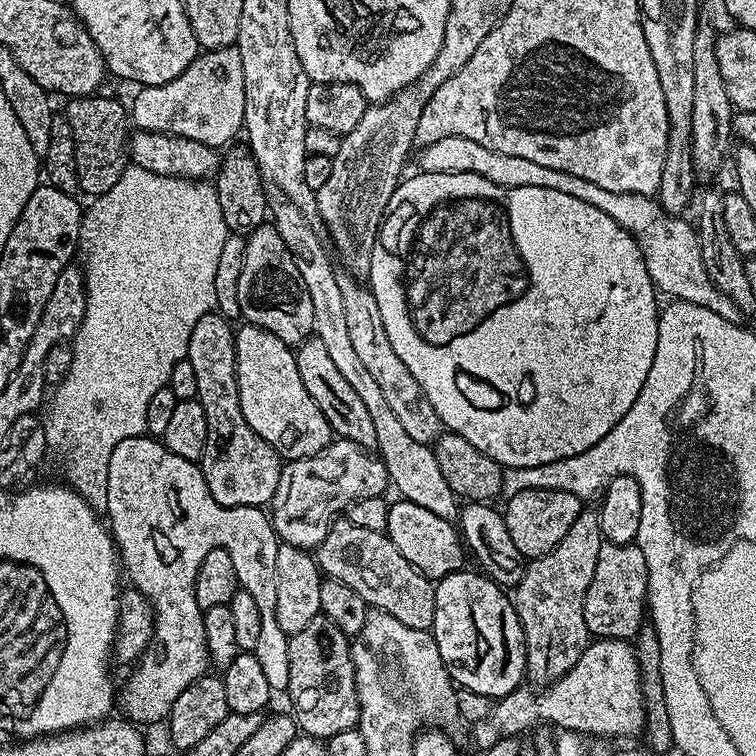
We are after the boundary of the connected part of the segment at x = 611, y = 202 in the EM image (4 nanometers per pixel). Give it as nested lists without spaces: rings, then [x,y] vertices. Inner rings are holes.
[[[461,136],[438,138],[438,142],[423,145],[415,153],[416,168],[430,174],[478,174],[486,178],[486,182],[494,182],[494,186],[517,188],[518,186],[542,186],[542,190],[559,190],[561,194],[571,194],[582,202],[590,202],[590,206],[598,206],[602,214],[610,214],[622,230],[634,237],[644,255],[646,270],[652,279],[657,293],[668,295],[672,300],[694,302],[694,306],[706,306],[706,310],[714,310],[714,314],[722,314],[722,318],[739,321],[741,312],[736,303],[725,292],[720,292],[714,282],[706,274],[706,266],[702,266],[702,250],[700,236],[695,227],[684,220],[675,220],[670,213],[664,212],[665,205],[651,196],[602,190],[602,186],[594,186],[594,182],[586,182],[586,178],[574,178],[574,174],[566,174],[562,170],[550,170],[550,166],[541,166],[539,162],[530,162],[530,158],[518,158],[514,154],[498,154],[498,150],[486,150],[479,142]]]

